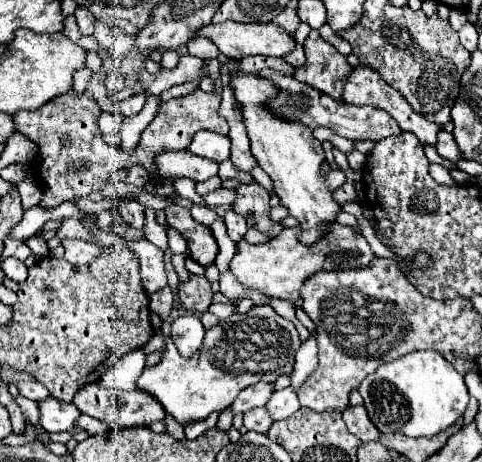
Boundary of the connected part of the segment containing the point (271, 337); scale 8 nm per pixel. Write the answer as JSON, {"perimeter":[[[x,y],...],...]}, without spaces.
{"perimeter":[[[267,304],[253,306],[247,314],[229,316],[219,326],[207,330],[201,350],[189,358],[181,356],[175,344],[167,340],[167,352],[161,362],[143,370],[137,388],[153,394],[179,424],[187,424],[203,420],[211,412],[223,412],[251,384],[275,382],[279,376],[291,374],[299,348],[299,332],[291,320],[281,318]]]}

